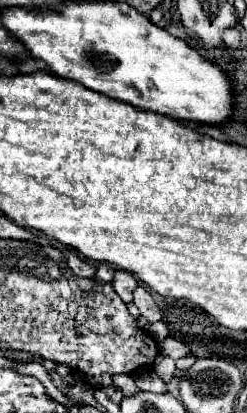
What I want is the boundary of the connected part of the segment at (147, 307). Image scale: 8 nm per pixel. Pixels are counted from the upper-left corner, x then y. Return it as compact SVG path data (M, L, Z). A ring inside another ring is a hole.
M137 287L133 295L135 295L135 301L133 301L133 303L137 305L137 309L141 311L141 315L143 315L149 323L161 321L161 311L159 311L159 307L155 305L151 293L149 293L145 287Z

